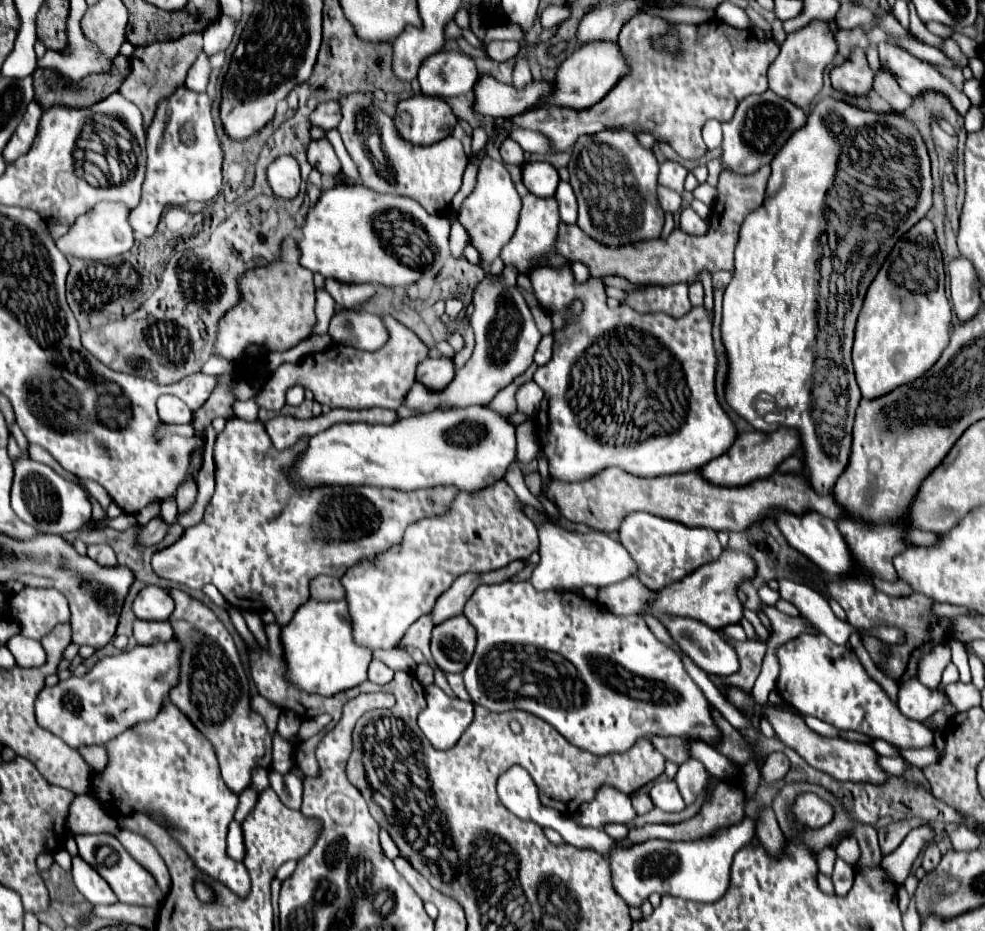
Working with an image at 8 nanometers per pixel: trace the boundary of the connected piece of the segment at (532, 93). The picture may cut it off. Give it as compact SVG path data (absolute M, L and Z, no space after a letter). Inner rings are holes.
M482 75L474 85L474 111L492 119L508 119L524 113L528 107L536 105L542 95L550 91L548 83L532 83L526 89L516 89L496 81L492 75ZM486 93L486 95L476 95Z

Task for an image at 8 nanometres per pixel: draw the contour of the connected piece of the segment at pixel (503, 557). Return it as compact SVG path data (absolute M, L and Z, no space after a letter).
M498 479L494 485L484 487L482 491L462 491L454 499L448 513L422 519L410 525L404 533L402 545L394 547L386 555L380 555L376 561L362 561L360 565L346 571L342 585L346 589L348 613L352 619L354 641L368 649L394 649L408 627L424 613L430 613L436 599L454 583L462 573L486 573L490 569L506 567L510 561L528 559L538 549L538 531L534 523L522 513L520 501L504 479Z

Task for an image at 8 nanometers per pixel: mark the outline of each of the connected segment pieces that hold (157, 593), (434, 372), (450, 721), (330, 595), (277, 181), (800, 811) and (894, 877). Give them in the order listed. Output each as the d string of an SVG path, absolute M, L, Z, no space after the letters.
M148 585L136 595L132 611L142 621L166 621L174 611L174 601L166 589Z
M424 359L416 367L416 381L430 391L442 391L454 377L452 359Z
M426 687L426 709L418 715L418 727L434 749L450 749L474 719L474 703L450 699L440 687Z
M318 575L310 581L310 597L316 601L340 601L344 599L344 591L340 579Z
M280 155L268 167L268 183L274 195L290 199L300 189L300 165L292 155Z
M804 793L796 799L796 805L792 809L796 817L796 825L804 823L810 827L822 827L832 819L832 807L824 803L822 799L814 799L814 793Z
M920 825L920 827L912 829L906 835L906 839L900 843L900 847L896 851L892 851L890 855L886 855L882 861L882 867L888 875L888 879L902 885L904 879L910 875L910 869L912 869L918 853L922 851L922 847L926 843L934 841L934 837L936 837L936 833L928 825Z

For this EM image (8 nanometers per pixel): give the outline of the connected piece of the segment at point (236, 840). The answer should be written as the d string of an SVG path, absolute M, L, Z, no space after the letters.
M238 821L230 823L228 829L228 855L236 861L242 861L246 857L246 845L244 845L244 835L242 835L242 825Z

